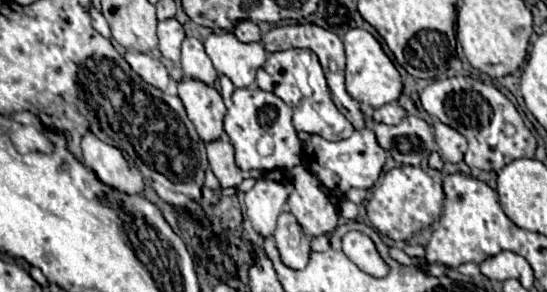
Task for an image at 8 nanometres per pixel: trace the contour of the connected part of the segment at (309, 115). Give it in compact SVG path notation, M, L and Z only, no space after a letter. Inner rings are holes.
M282 50L282 52L272 52L266 58L264 66L256 72L256 86L262 88L262 90L268 90L268 92L274 92L278 98L282 98L294 110L292 124L294 124L294 128L298 132L304 130L308 134L318 134L318 136L322 136L326 140L344 140L344 138L348 138L354 132L352 124L334 106L332 96L330 96L330 90L328 90L328 84L326 84L326 78L324 78L324 72L322 72L322 66L320 66L316 54L312 54L310 50Z

